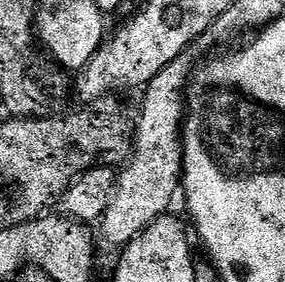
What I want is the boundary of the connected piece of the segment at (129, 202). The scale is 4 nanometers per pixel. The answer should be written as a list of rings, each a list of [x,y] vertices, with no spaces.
[[[188,57],[176,58],[155,80],[151,80],[148,86],[144,87],[145,99],[140,99],[142,118],[139,120],[137,135],[133,141],[132,157],[125,163],[123,169],[117,175],[117,186],[113,189],[105,213],[99,219],[101,226],[101,238],[109,246],[124,248],[133,239],[137,238],[156,218],[162,217],[165,210],[173,202],[173,197],[178,197],[179,181],[183,176],[181,165],[181,143],[183,141],[183,95],[187,89],[187,79],[191,74]]]

